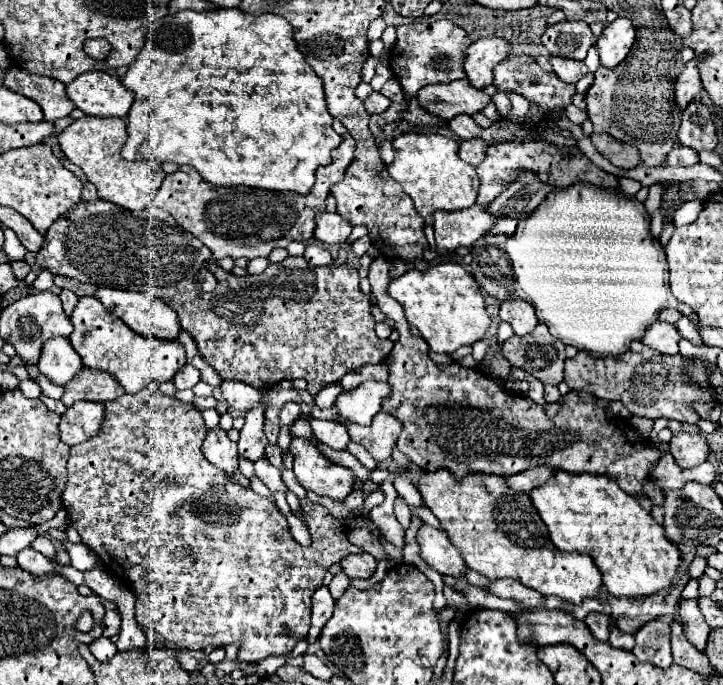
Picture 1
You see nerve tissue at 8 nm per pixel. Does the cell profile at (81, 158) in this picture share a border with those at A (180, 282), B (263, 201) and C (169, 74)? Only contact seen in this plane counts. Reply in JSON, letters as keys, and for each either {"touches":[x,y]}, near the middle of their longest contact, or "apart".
{"A":{"touches":[119,205]},"B":{"touches":[160,186]},"C":{"touches":[133,160]}}

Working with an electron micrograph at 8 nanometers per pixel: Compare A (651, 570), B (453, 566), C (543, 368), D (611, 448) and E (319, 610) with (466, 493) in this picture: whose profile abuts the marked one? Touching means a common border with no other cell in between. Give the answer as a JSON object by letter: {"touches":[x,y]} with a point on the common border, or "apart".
{"A":{"touches":[561,549]},"B":{"touches":[454,546]},"C":"apart","D":{"touches":[464,475]},"E":"apart"}

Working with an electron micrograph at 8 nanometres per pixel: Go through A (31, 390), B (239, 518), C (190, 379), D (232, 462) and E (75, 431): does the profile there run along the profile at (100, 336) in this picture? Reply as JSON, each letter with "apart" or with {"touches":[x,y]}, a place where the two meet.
{"A":"apart","B":{"touches":[143,387]},"C":{"touches":[178,370]},"D":"apart","E":"apart"}

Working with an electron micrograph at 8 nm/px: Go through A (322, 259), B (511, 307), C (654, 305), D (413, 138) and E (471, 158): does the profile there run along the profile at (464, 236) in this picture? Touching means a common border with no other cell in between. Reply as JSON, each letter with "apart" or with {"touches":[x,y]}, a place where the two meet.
{"A":"apart","B":"apart","C":{"touches":[480,238]},"D":{"touches":[450,211]},"E":"apart"}

